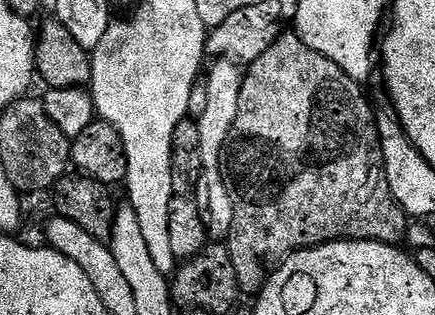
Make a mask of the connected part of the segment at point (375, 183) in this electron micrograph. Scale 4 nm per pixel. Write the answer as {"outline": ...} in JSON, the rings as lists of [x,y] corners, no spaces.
{"outline":[[[283,33],[276,43],[269,45],[257,61],[246,68],[241,85],[241,97],[237,105],[237,117],[233,121],[233,129],[229,133],[227,143],[223,146],[223,180],[225,189],[233,201],[233,225],[225,242],[233,257],[233,270],[237,272],[240,292],[244,296],[258,296],[267,284],[267,278],[283,264],[283,260],[294,251],[305,251],[308,247],[320,247],[323,243],[340,241],[369,241],[370,243],[389,243],[399,245],[406,240],[409,226],[408,212],[393,197],[389,189],[389,177],[385,173],[385,157],[383,143],[379,140],[379,125],[376,108],[371,108],[369,100],[363,96],[364,88],[353,77],[349,77],[329,57],[317,53],[317,49],[309,49],[305,41],[294,33]]]}

